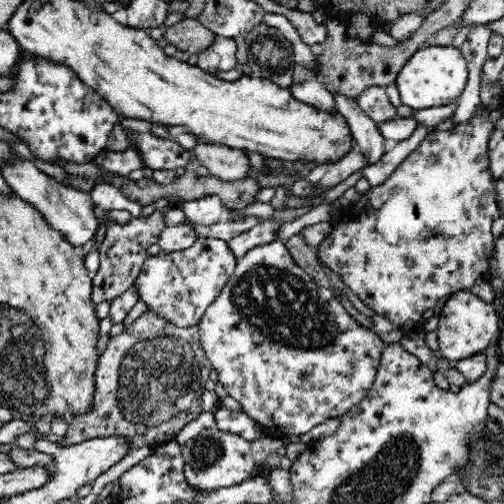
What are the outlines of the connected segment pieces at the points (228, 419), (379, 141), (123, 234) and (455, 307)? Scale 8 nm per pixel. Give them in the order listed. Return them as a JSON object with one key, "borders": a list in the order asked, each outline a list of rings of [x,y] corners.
{"borders":[[[[220,404],[217,411],[214,412],[214,418],[216,419],[214,426],[217,426],[220,430],[238,434],[248,442],[262,438],[266,433],[264,428],[257,424],[255,420],[252,420],[244,411],[230,411]]],[[[337,92],[332,96],[334,96],[335,110],[349,122],[356,149],[366,157],[368,165],[379,162],[386,153],[384,145],[386,139],[380,133],[379,126],[359,108],[356,99]]],[[[156,209],[149,216],[132,217],[126,224],[120,224],[114,219],[108,220],[104,240],[98,244],[100,268],[92,278],[94,305],[119,297],[127,288],[134,285],[138,274],[142,271],[143,263],[149,258],[148,248],[158,242],[160,232],[166,227],[163,221],[164,212],[165,209]]],[[[460,290],[449,295],[445,305],[439,305],[439,322],[436,328],[439,349],[443,357],[452,363],[482,353],[486,346],[499,340],[500,317],[492,303],[480,299],[468,290]]]]}

